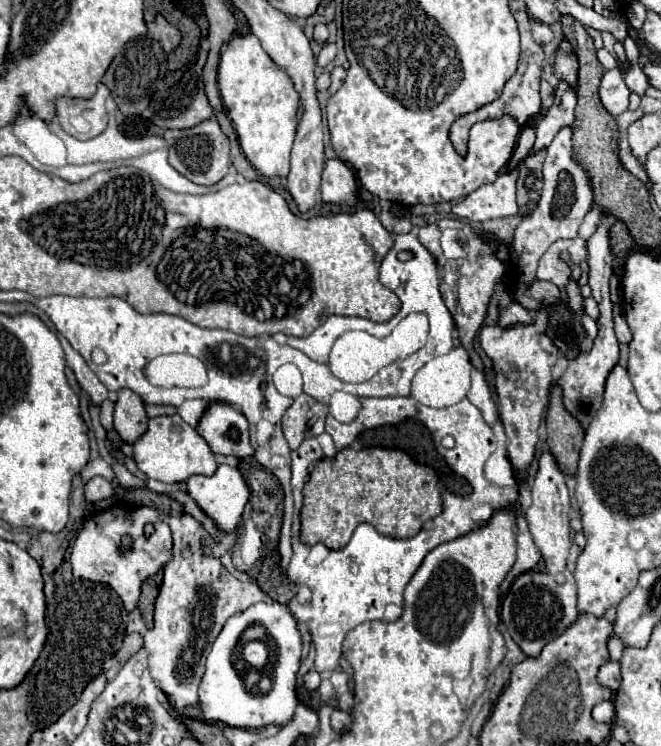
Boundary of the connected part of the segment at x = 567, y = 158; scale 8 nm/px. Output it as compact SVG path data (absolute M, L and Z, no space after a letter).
M562 128L552 144L546 150L546 162L544 162L544 188L538 202L538 208L520 222L520 226L514 232L512 250L518 256L518 264L522 268L522 282L532 284L536 280L536 266L542 254L548 250L548 246L558 238L574 238L578 232L580 222L592 208L592 190L586 172L572 160L572 128Z

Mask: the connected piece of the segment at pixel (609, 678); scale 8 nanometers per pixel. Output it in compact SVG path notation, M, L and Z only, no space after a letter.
M606 662L598 672L598 684L616 692L620 688L620 664Z

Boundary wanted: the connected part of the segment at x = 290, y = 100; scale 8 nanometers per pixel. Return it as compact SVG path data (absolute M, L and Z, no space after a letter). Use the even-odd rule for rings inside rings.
M254 34L236 35L220 56L218 88L222 104L232 118L240 148L250 164L262 176L286 178L290 171L290 153L296 134L296 106L300 96L288 74L272 62Z

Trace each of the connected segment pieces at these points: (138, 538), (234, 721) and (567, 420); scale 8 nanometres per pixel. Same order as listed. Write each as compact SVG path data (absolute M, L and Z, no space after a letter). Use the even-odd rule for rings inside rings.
M114 504L108 510L94 512L78 532L72 552L70 552L70 564L72 574L76 578L92 580L108 584L118 592L118 596L124 602L124 608L132 612L140 598L142 582L148 576L158 574L168 562L172 560L172 532L166 522L160 520L160 514L156 508L138 506L130 508L122 504ZM152 523L156 532L152 536L144 536L144 524ZM128 534L134 540L134 548L130 552L120 552L120 540Z
M258 602L236 616L230 616L218 634L212 650L206 658L206 672L200 682L200 706L206 722L222 722L236 728L264 728L268 724L286 726L296 710L296 674L300 668L300 652L302 652L302 636L298 630L298 622L290 614L286 604L280 602Z
M560 386L552 388L550 404L546 412L546 430L548 430L548 450L552 452L556 464L564 474L576 474L578 454L584 440L584 428L574 416L570 416L562 406Z

